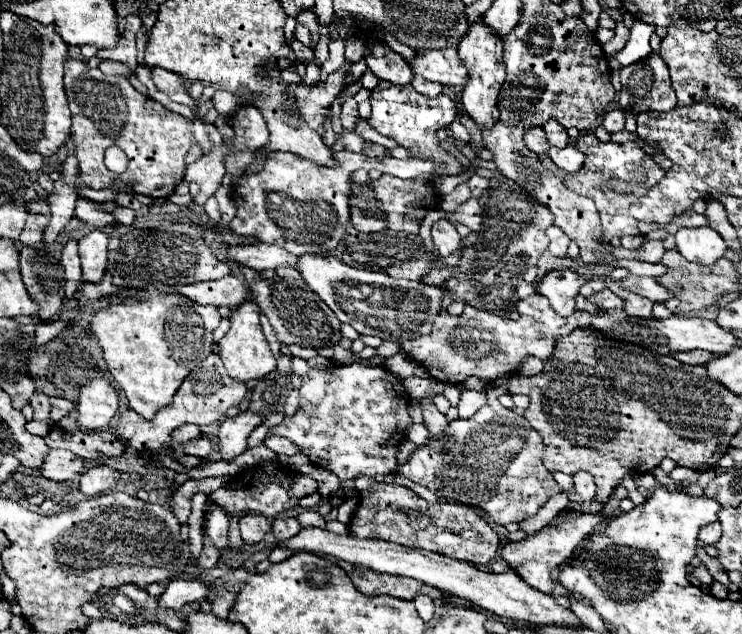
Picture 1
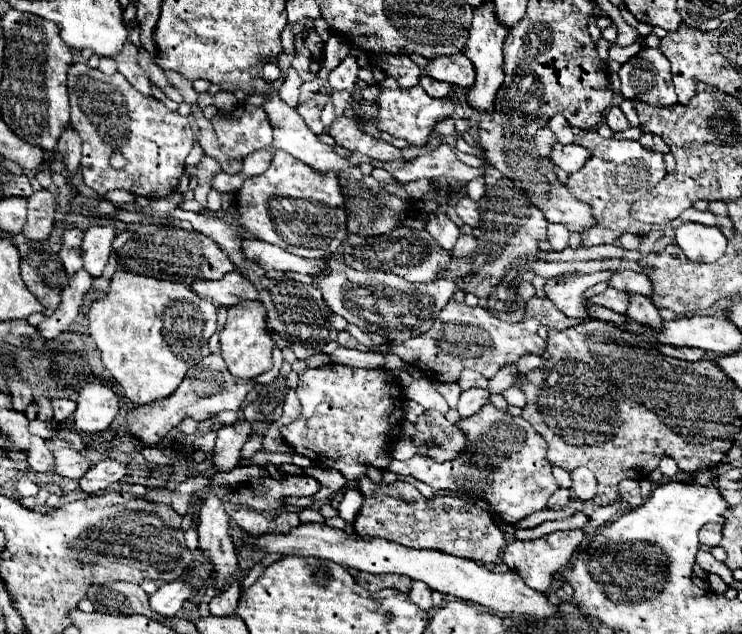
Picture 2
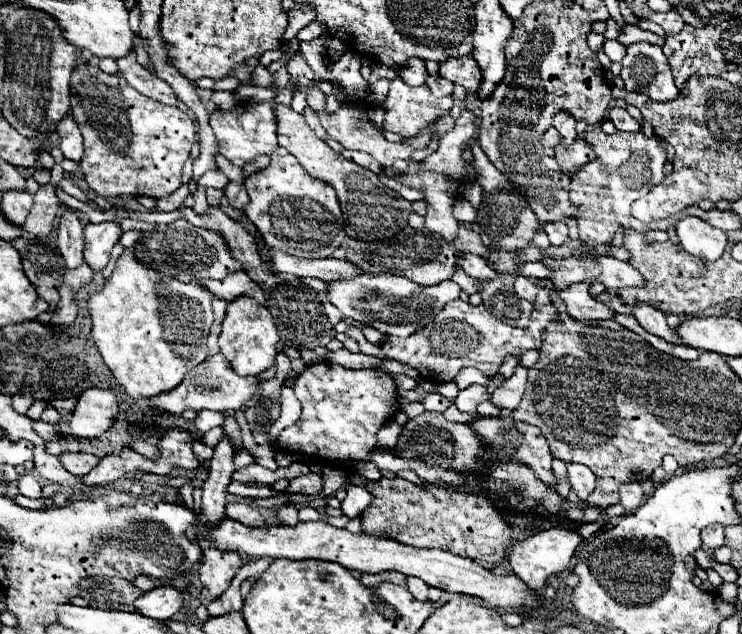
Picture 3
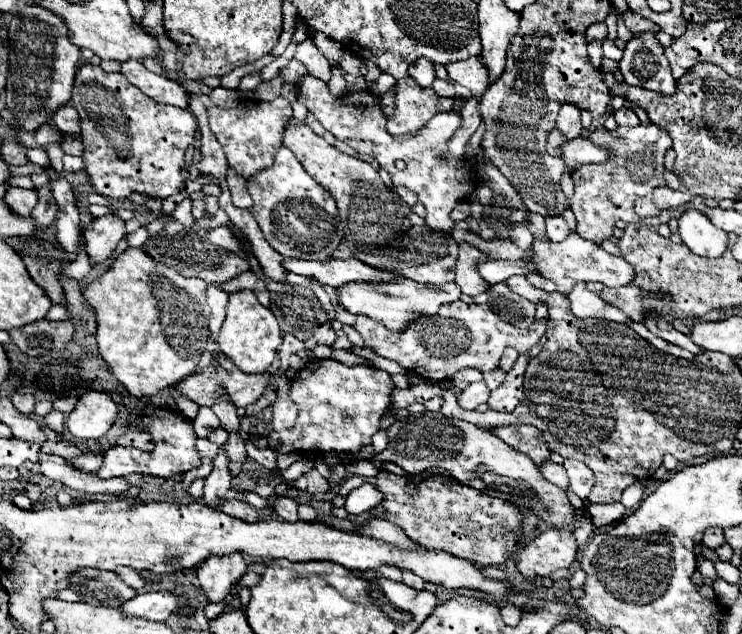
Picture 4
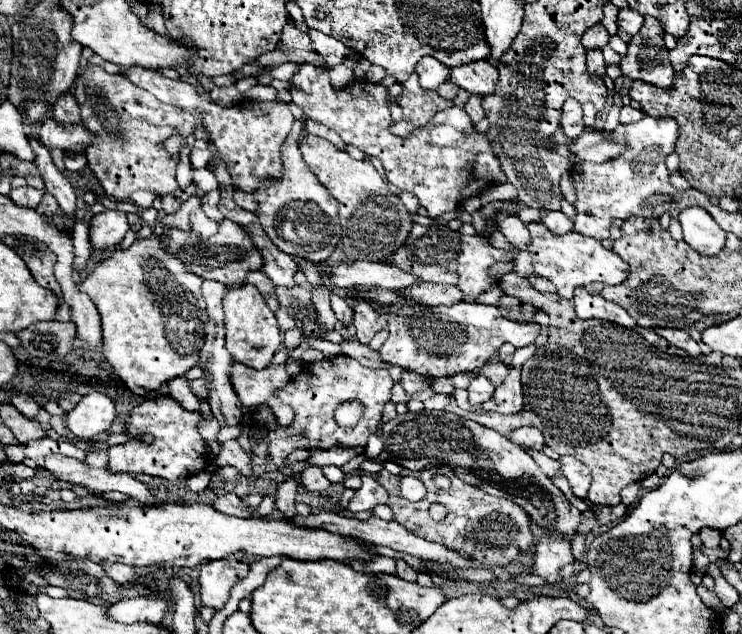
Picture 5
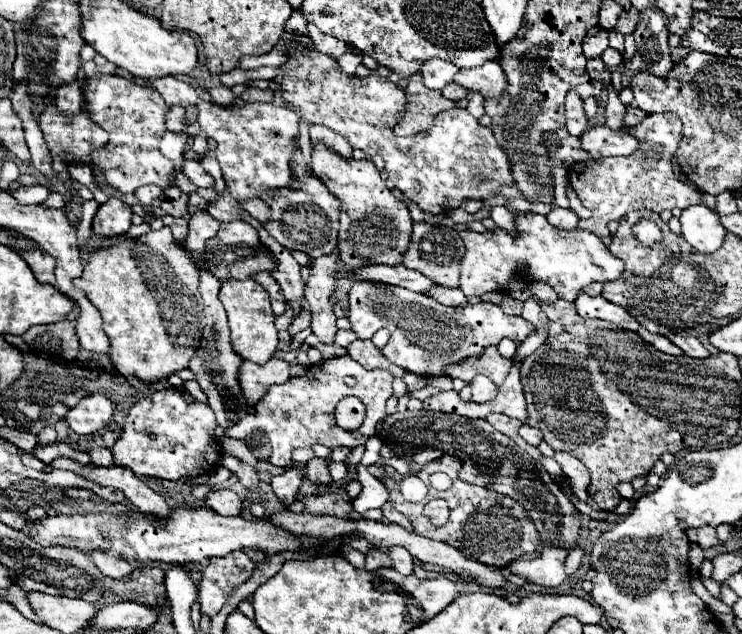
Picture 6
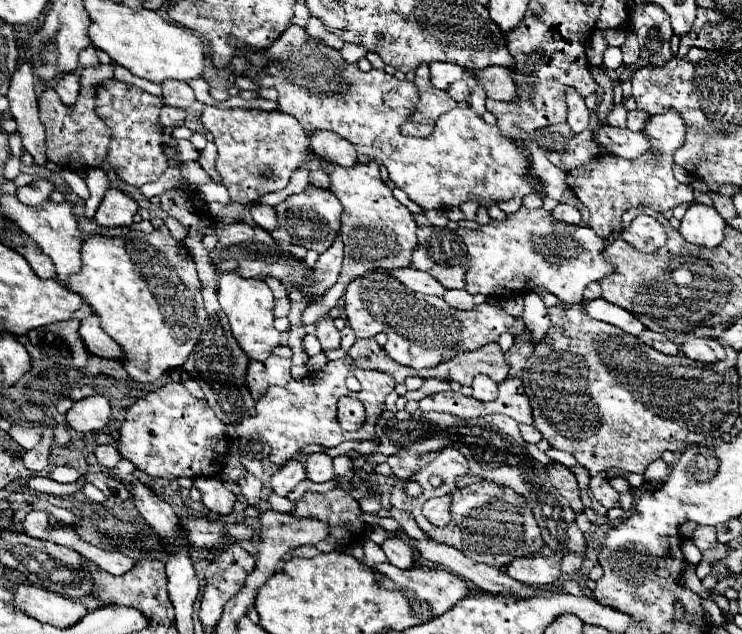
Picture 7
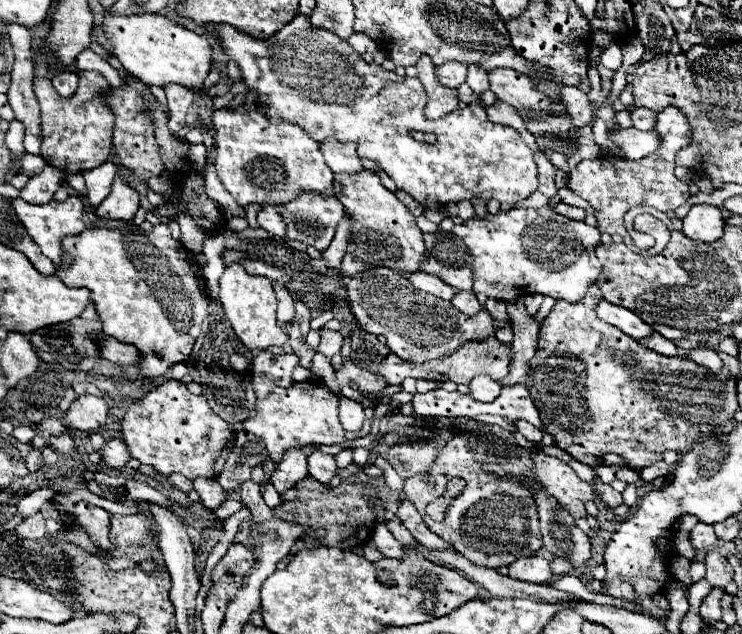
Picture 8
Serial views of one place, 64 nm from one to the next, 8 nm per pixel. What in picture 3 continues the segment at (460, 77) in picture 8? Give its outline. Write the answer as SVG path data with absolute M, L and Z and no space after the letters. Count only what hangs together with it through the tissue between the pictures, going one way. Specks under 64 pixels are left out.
M408 58L408 62L398 70L398 78L402 78L402 82L408 86L422 86L426 76L428 72L424 66L424 60L418 60L418 58Z

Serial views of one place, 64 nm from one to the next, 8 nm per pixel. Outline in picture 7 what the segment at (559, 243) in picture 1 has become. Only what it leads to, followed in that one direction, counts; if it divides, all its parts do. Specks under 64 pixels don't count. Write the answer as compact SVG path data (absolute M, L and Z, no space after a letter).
M558 204L550 216L558 222L566 222L566 224L582 224L582 216L580 212L574 208L574 206L568 206L568 204Z

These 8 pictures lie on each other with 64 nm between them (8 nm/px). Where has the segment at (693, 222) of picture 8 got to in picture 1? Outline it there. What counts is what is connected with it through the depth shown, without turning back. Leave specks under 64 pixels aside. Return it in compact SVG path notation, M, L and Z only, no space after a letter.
M704 226L704 228L680 228L676 234L676 250L688 260L696 264L710 266L726 254L726 244L722 236Z

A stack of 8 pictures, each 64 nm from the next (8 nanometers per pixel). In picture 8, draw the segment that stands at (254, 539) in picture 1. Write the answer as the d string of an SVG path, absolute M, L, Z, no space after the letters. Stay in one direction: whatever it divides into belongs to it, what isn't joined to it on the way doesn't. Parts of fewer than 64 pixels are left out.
M196 478L194 490L200 494L200 502L210 510L220 508L220 504L228 498L228 492L218 484L218 480L212 478Z

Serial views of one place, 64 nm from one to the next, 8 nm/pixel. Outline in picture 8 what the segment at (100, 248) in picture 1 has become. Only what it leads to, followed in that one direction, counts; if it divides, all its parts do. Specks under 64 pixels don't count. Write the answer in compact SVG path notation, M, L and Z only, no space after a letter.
M120 178L114 180L112 192L96 208L96 216L104 220L132 220L138 210L138 192Z

